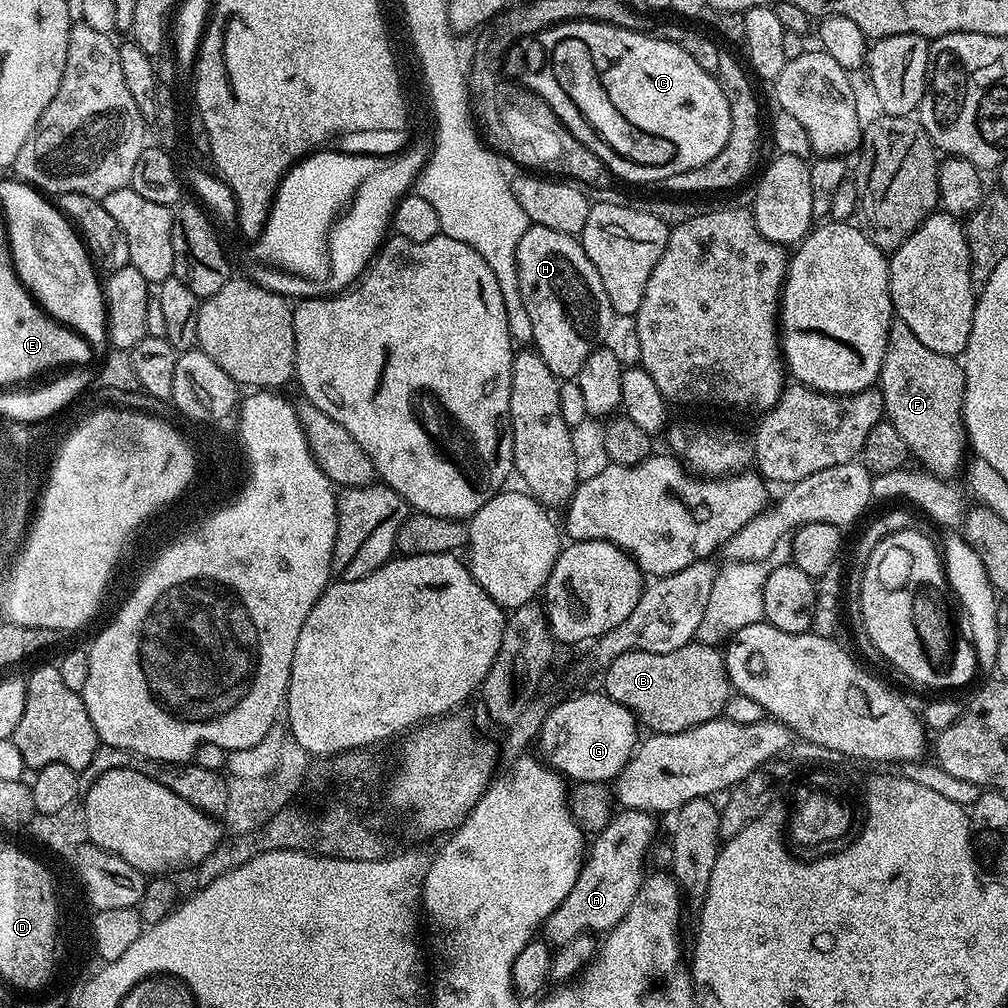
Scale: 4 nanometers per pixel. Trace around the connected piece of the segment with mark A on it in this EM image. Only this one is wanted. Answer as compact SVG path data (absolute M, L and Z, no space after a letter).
M625 808L613 815L606 830L595 833L596 841L587 849L574 890L542 926L543 939L549 945L566 945L584 933L607 934L626 918L626 910L630 910L644 882L644 859L656 840L656 820L651 812Z

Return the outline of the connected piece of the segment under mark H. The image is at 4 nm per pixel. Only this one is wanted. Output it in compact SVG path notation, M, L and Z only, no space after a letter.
M537 224L522 234L516 265L522 302L526 302L530 323L534 325L534 350L561 381L573 379L590 353L601 347L612 332L614 313L602 287L602 278L598 278L594 262L586 258L586 250L577 237Z

